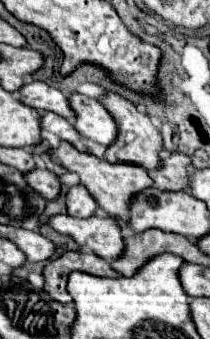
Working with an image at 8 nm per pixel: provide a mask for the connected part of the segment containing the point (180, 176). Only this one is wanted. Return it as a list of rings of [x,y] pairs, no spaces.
[[[172,153],[162,161],[162,167],[156,171],[148,171],[154,179],[154,185],[162,191],[188,191],[186,173],[190,175],[192,159],[184,153]]]

